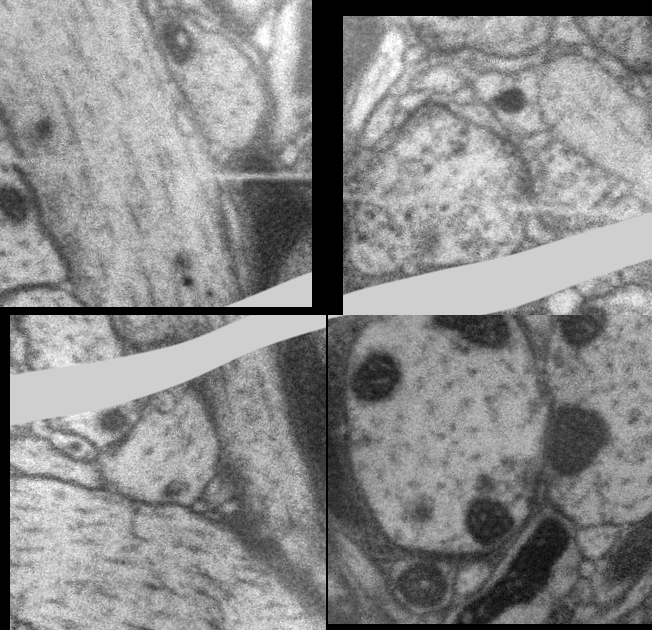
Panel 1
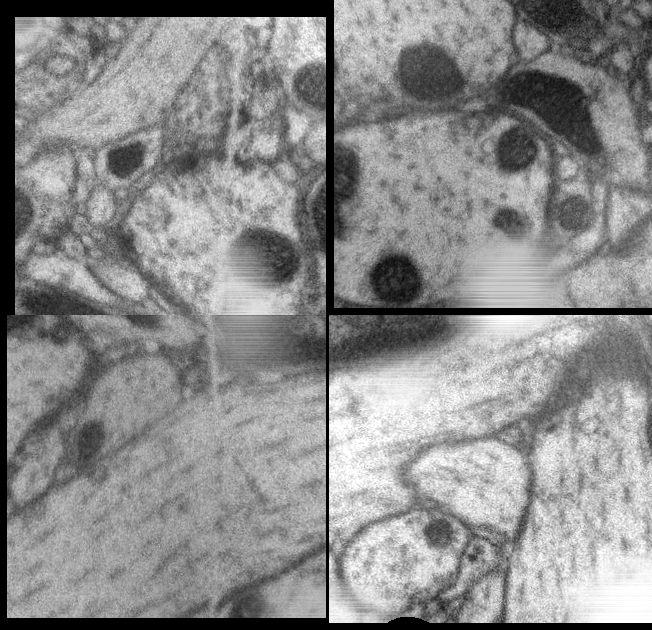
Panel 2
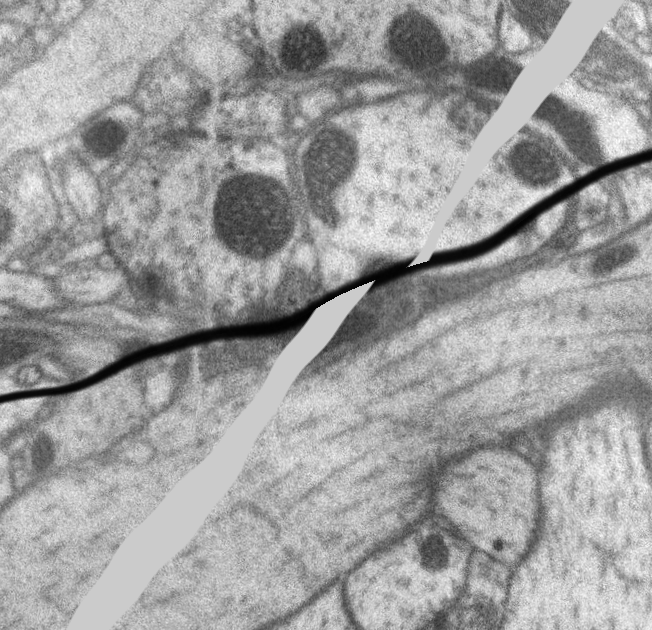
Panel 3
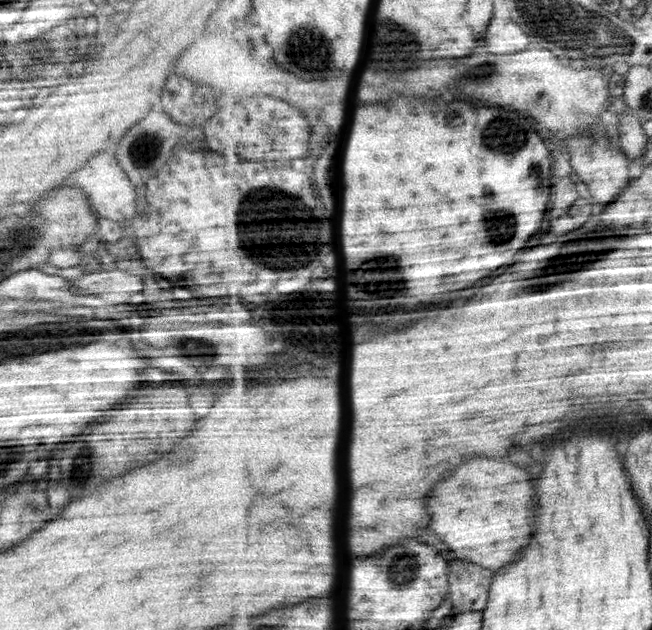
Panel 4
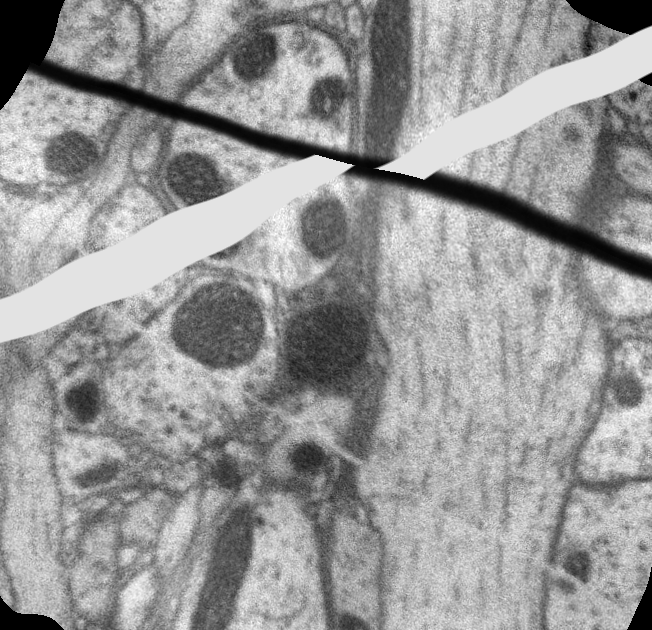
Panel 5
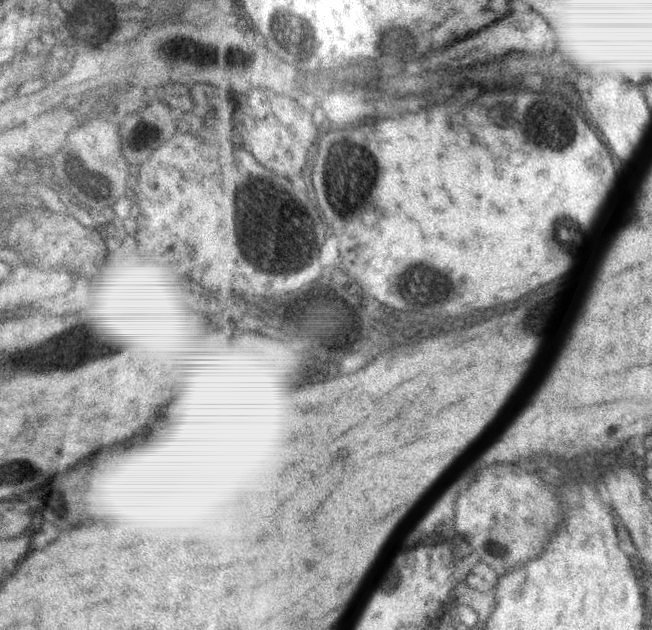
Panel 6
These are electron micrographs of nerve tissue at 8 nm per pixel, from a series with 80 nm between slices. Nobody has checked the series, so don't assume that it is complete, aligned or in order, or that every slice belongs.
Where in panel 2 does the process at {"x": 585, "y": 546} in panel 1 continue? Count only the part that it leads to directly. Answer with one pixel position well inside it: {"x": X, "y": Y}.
{"x": 532, "y": 43}

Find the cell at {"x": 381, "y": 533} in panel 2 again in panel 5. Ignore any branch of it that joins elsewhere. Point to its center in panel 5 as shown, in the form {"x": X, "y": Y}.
{"x": 636, "y": 438}

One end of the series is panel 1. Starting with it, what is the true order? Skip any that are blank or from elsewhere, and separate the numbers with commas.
1, 2, 3, 4, 5, 6

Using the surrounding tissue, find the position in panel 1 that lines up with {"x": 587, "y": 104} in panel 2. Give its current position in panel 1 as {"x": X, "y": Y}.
{"x": 528, "y": 596}

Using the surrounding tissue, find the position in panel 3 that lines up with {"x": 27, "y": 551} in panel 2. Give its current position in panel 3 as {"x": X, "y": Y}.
{"x": 0, "y": 539}

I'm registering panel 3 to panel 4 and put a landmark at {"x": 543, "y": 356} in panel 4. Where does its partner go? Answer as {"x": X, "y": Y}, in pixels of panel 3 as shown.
{"x": 560, "y": 352}

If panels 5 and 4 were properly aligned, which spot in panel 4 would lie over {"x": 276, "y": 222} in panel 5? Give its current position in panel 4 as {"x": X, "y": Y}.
{"x": 358, "y": 230}

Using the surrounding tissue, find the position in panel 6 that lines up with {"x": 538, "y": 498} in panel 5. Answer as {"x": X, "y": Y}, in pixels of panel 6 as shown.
{"x": 307, "y": 605}

